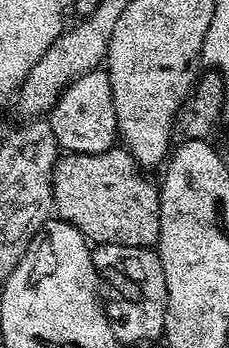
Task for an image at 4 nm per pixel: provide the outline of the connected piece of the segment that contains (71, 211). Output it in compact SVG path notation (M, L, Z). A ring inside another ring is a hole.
M112 148L101 152L100 154L69 154L64 153L55 161L55 167L51 173L51 201L53 210L62 221L73 224L73 228L77 228L77 232L81 232L87 237L88 243L95 246L104 246L105 244L125 244L126 246L146 246L154 247L159 241L159 186L151 183L143 174L138 162L131 153L125 148Z

